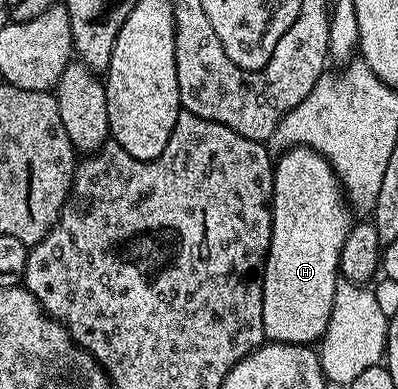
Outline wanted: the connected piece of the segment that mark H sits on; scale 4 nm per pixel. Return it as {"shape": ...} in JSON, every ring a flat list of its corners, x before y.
{"shape":[[298,146,276,157,271,242,261,278,266,341,313,346,324,336,339,283,339,254,351,227,349,212,351,208,335,170,318,152]]}

